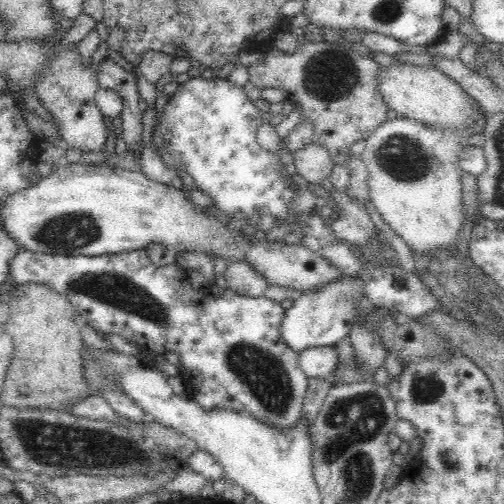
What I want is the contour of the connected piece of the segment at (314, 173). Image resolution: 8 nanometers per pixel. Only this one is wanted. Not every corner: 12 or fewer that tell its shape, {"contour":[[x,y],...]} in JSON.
{"contour":[[314,141],[294,151],[294,174],[322,184],[336,165]]}

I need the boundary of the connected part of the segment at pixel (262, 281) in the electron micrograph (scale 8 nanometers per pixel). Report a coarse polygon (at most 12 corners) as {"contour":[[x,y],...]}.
{"contour":[[231,261],[226,287],[259,298],[270,286],[249,262]]}

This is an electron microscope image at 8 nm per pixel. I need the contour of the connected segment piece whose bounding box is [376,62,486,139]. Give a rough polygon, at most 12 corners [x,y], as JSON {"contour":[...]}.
{"contour":[[432,66],[381,67],[390,110],[479,139],[486,114]]}

